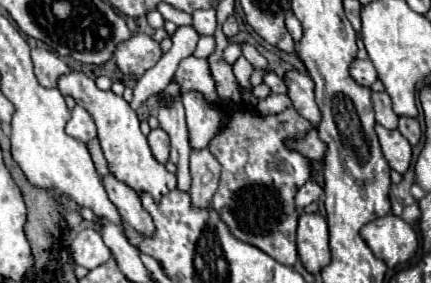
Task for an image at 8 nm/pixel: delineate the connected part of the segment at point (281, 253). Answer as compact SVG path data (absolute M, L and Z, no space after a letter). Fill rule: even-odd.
M242 106L228 112L222 130L208 146L222 164L220 186L212 198L214 210L218 210L238 240L258 246L284 266L294 266L298 262L298 214L294 208L294 196L310 178L310 160L298 152L288 152L284 140L302 136L310 126L312 124L294 108L274 116L262 116L256 108L250 112L250 106Z

